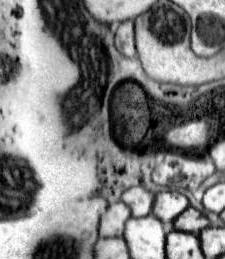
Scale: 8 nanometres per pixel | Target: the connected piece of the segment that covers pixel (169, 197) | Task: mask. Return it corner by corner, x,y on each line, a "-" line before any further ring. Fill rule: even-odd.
175,190
169,192
159,192
155,196
155,206
153,206
153,214
163,220
165,228
173,228
173,220
185,212
185,208
189,208
189,200

